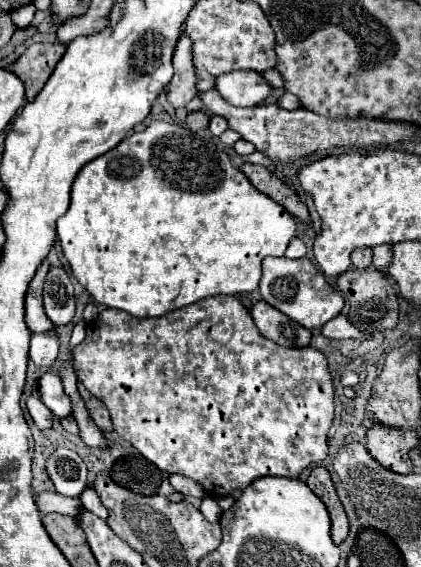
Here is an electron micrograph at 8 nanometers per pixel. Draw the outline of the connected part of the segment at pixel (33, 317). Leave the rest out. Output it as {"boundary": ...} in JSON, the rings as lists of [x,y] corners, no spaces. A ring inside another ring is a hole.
{"boundary":[[[44,262],[38,268],[34,280],[30,282],[28,294],[26,294],[26,322],[34,334],[46,334],[46,332],[56,330],[56,326],[50,322],[50,318],[46,318],[44,304],[42,304],[42,286],[44,286],[46,274],[48,274],[48,262]]]}

